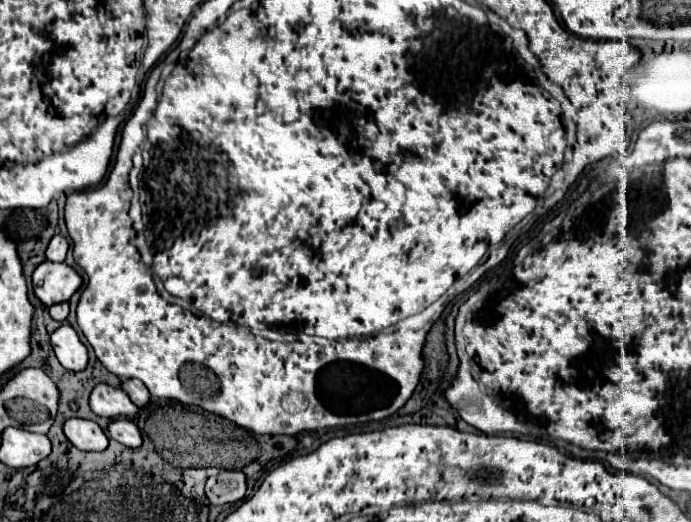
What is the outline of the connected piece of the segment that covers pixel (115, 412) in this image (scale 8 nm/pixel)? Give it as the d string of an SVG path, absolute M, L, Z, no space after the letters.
M97 384L91 392L91 410L97 416L115 420L115 418L133 418L139 408L131 402L131 398L121 390L109 384Z

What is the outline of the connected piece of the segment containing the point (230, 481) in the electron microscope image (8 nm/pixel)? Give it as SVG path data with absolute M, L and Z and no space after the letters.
M239 470L221 472L221 474L211 476L207 480L205 490L207 490L207 498L211 500L211 504L233 504L233 502L239 502L247 492L245 474L239 472Z

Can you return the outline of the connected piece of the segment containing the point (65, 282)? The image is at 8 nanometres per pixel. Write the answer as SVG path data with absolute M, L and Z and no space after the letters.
M41 262L33 272L33 288L35 296L45 304L53 306L59 302L67 302L83 284L81 276L67 264Z

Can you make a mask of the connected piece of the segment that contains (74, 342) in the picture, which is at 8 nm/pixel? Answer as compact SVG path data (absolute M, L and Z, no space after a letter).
M61 324L51 334L51 344L53 344L55 356L63 368L79 372L87 366L87 348L83 346L77 332L69 324Z

